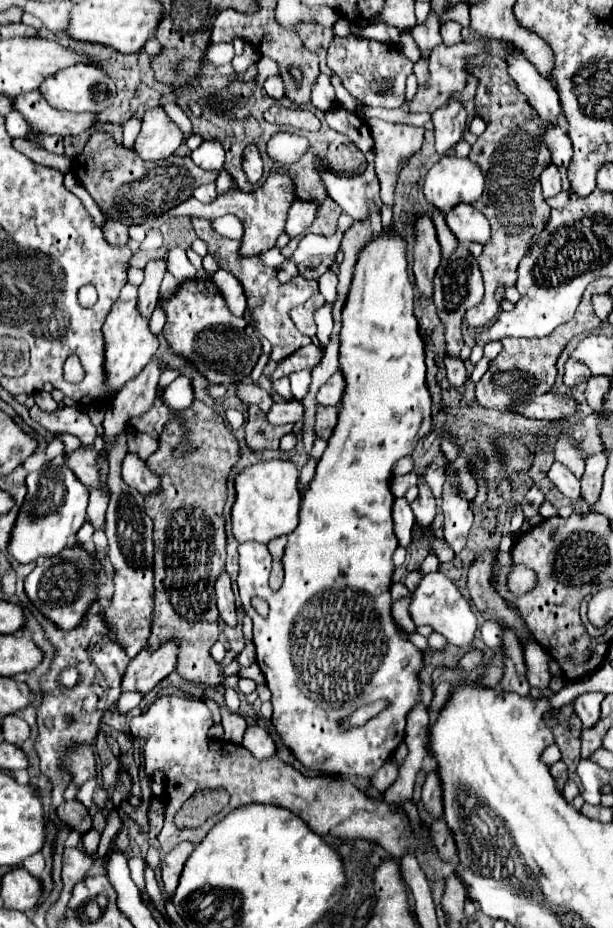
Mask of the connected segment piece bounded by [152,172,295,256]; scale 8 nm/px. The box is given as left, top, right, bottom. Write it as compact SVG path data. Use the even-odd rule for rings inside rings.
M271 174L265 184L261 188L257 188L255 192L247 194L241 192L239 188L231 190L225 196L219 196L215 202L211 204L201 204L195 198L189 198L187 202L177 205L162 215L162 218L152 224L152 227L159 229L160 226L171 217L179 216L195 216L195 218L219 218L225 214L235 214L245 228L243 240L241 240L241 254L243 256L255 256L261 250L269 250L275 246L275 240L279 234L283 234L285 228L285 216L289 212L289 204L295 200L295 186L293 180L287 174Z

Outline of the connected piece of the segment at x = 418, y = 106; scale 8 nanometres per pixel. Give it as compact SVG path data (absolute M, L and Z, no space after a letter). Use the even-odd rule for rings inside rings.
M461 42L455 46L439 44L437 48L433 48L433 52L429 54L429 82L425 86L417 86L417 94L409 102L407 112L429 112L429 114L433 114L435 110L445 106L451 96L459 94L465 88L465 82L469 78L469 74L465 72L465 60L469 56L487 54L487 52L489 52L489 46L485 42L473 42L473 44Z

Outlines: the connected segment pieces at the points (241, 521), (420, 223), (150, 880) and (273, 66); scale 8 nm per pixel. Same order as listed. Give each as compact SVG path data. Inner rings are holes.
M265 460L253 466L243 468L237 478L235 478L235 504L231 508L231 522L233 522L233 536L235 540L241 542L259 542L267 544L277 536L291 534L299 522L299 504L301 504L301 494L297 488L297 468L289 460Z
M421 214L415 218L415 244L413 244L413 274L417 288L431 298L433 296L433 276L441 262L441 246L437 240L437 230L431 216Z
M149 864L145 866L145 888L147 888L149 896L157 902L157 906L165 908L165 902L163 902L163 898L161 898L161 890L159 890L159 884L157 884L157 880L155 880L155 876L153 876L153 868L151 868Z
M263 56L263 58L259 60L259 76L255 78L255 82L261 86L263 80L269 78L269 76L281 76L281 70L279 70L279 64L277 64L275 60L271 60L269 56L267 56L267 58Z

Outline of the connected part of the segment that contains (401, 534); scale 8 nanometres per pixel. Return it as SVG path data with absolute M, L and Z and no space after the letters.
M397 498L393 504L393 522L395 522L395 536L399 540L399 546L407 548L413 540L413 526L415 516L405 498Z

